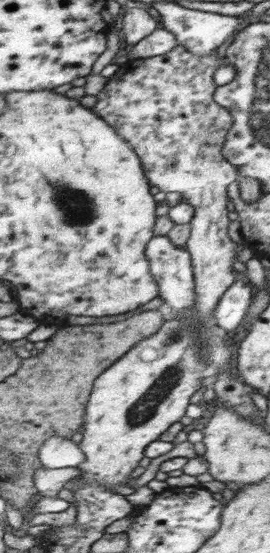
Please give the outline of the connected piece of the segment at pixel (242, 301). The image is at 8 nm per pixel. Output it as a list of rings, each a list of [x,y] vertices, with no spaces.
[[[235,280],[214,309],[215,324],[226,332],[238,328],[250,309],[254,295],[254,286],[249,281]]]

